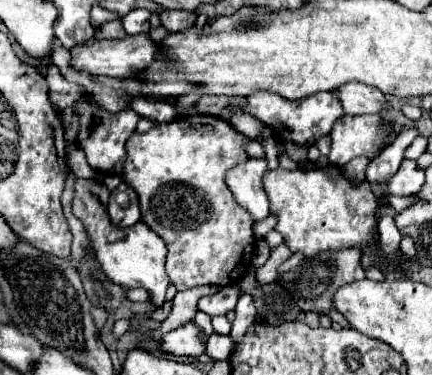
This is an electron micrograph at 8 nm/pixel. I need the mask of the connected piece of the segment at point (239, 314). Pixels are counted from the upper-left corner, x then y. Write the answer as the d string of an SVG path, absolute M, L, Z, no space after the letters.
M242 293L238 305L236 305L236 319L232 323L232 331L230 331L230 337L234 343L238 343L244 333L248 331L248 327L254 323L254 317L256 317L256 309L254 309L254 301L250 295Z

